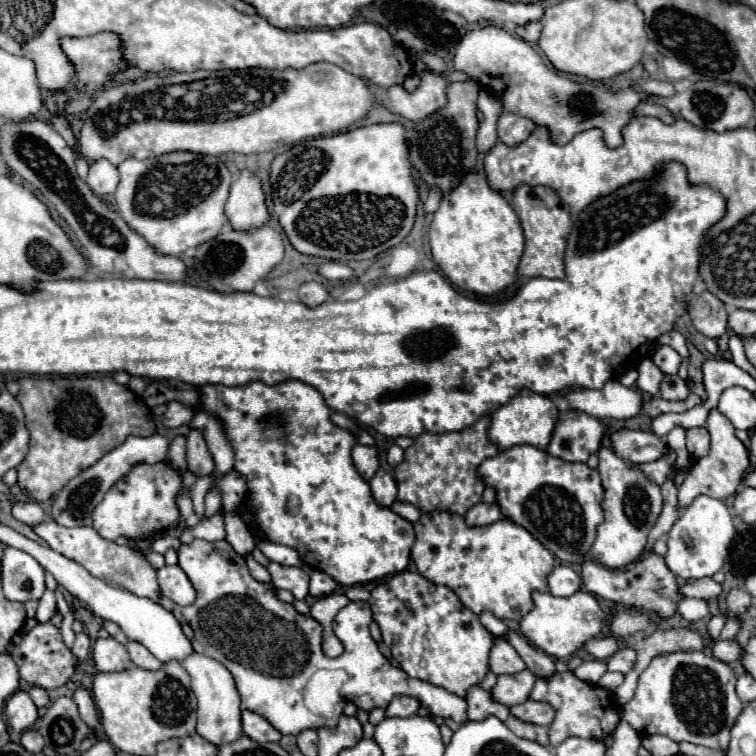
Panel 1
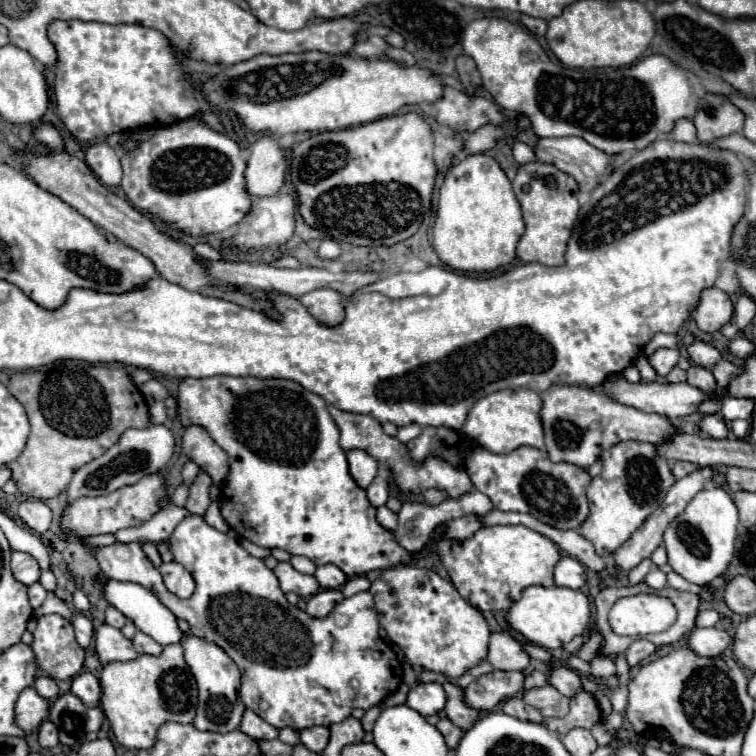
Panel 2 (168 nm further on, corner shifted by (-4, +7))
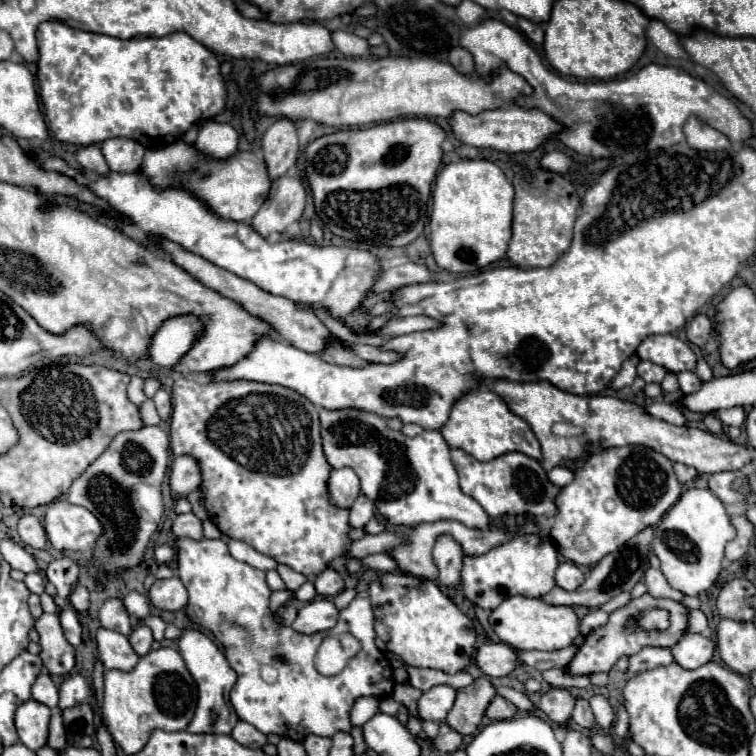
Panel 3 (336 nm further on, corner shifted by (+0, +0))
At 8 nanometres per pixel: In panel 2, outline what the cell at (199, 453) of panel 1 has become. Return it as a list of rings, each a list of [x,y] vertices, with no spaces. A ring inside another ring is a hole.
[[[200,468],[194,484],[190,486],[190,496],[188,496],[188,502],[186,502],[186,508],[192,514],[204,516],[204,512],[206,512],[206,508],[210,504],[210,486],[212,486],[210,474]]]

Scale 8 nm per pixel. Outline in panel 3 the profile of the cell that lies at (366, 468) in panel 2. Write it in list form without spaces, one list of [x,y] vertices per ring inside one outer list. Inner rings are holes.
[[[352,469],[332,471],[326,483],[330,503],[342,509],[350,509],[354,499],[360,495],[360,479]]]

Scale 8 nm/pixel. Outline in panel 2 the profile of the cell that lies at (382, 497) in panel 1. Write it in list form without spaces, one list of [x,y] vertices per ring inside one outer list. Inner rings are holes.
[[[376,476],[372,480],[372,484],[366,488],[366,492],[368,492],[368,500],[370,500],[372,506],[376,506],[376,508],[384,506],[388,496],[390,496],[390,482],[388,482],[388,478]]]

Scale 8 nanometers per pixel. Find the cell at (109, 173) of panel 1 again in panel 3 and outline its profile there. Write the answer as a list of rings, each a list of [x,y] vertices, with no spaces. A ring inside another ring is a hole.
[[[98,145],[80,147],[78,153],[76,153],[76,159],[78,159],[78,163],[82,165],[82,169],[88,171],[88,173],[98,173],[98,175],[108,173],[106,159],[104,159],[104,155],[102,155],[102,151],[100,151]]]

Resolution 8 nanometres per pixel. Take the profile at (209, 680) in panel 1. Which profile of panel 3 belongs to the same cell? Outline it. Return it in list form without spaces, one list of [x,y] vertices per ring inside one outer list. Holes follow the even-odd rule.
[[[184,629],[182,637],[178,641],[178,647],[186,661],[188,671],[192,673],[192,677],[198,685],[198,705],[196,705],[194,719],[188,725],[188,731],[190,733],[230,733],[234,729],[238,717],[228,707],[224,693],[230,693],[230,689],[236,683],[234,669],[228,665],[224,653],[218,649],[218,645],[198,629]]]

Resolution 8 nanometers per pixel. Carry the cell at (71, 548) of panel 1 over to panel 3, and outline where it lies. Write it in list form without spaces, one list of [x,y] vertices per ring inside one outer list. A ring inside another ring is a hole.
[[[178,539],[176,545],[178,577],[190,595],[188,615],[200,627],[218,635],[230,667],[238,673],[238,681],[230,693],[238,719],[258,727],[266,735],[276,733],[294,741],[304,741],[306,735],[332,737],[338,731],[348,731],[348,711],[358,697],[390,697],[392,667],[374,643],[374,613],[368,593],[358,593],[354,601],[340,611],[338,623],[330,631],[302,635],[274,621],[268,609],[272,591],[266,585],[264,571],[234,559],[224,541]],[[342,633],[354,635],[362,649],[348,661],[342,673],[324,677],[314,667],[316,651],[326,635],[338,637]],[[262,667],[274,669],[274,683],[262,677]]]

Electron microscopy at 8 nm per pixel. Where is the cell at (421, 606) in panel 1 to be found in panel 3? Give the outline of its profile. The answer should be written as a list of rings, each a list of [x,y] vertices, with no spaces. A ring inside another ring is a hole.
[[[396,571],[378,577],[368,593],[376,617],[376,635],[386,643],[388,651],[404,659],[410,667],[430,667],[444,673],[458,673],[468,667],[476,643],[474,625],[444,593],[440,593],[434,581]]]

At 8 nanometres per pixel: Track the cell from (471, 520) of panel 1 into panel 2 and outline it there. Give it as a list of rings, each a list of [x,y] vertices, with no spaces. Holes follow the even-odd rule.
[[[474,514],[474,516],[462,516],[462,518],[456,518],[456,520],[446,522],[446,534],[444,534],[444,538],[466,540],[466,538],[470,538],[480,526],[482,526],[482,520],[480,520],[478,514]]]

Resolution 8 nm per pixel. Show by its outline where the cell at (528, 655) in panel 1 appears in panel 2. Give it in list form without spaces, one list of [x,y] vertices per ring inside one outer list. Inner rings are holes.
[[[554,664],[554,666],[550,668],[548,682],[550,682],[558,692],[562,692],[564,696],[572,696],[572,694],[582,686],[578,674],[576,674],[570,666],[564,666],[564,664]]]

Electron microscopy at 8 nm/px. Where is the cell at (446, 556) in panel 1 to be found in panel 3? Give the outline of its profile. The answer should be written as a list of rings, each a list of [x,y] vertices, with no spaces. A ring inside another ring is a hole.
[[[518,535],[486,555],[466,557],[462,567],[462,589],[464,595],[482,609],[496,609],[506,597],[526,595],[526,597],[542,597],[548,593],[556,581],[554,573],[558,567],[558,551],[550,537],[542,539],[542,535]]]

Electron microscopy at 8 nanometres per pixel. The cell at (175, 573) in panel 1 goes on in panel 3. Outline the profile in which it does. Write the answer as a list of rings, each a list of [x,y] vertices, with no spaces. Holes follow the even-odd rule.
[[[178,577],[172,579],[160,579],[152,585],[148,591],[150,603],[162,611],[180,611],[188,603],[188,593],[186,587]]]

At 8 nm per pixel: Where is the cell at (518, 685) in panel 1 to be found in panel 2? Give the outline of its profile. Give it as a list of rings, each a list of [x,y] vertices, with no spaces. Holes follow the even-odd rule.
[[[494,670],[480,676],[466,688],[466,704],[476,710],[492,710],[508,698],[516,698],[524,690],[522,672]]]

